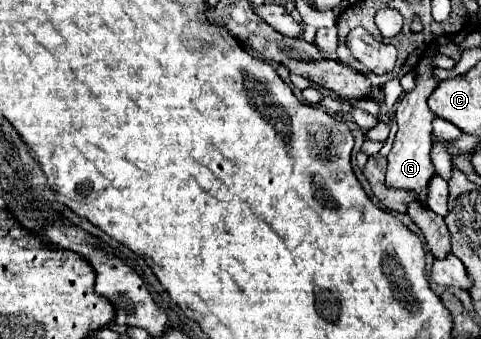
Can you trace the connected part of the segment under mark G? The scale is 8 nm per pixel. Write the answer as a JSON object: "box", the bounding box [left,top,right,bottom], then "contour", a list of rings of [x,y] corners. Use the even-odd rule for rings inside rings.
{"box":[385,54,437,208],"contour":[[[427,54],[419,66],[417,66],[417,82],[415,82],[415,90],[413,92],[405,92],[403,98],[399,100],[399,108],[397,108],[397,136],[393,142],[393,148],[387,156],[389,166],[385,172],[385,184],[389,188],[395,190],[409,190],[415,194],[417,202],[423,204],[423,208],[427,208],[427,186],[429,180],[435,174],[433,162],[431,162],[431,146],[433,146],[433,134],[431,134],[431,120],[435,118],[435,114],[429,110],[427,106],[427,98],[429,94],[437,88],[437,80],[433,78],[433,68],[431,68],[431,54]]]}

